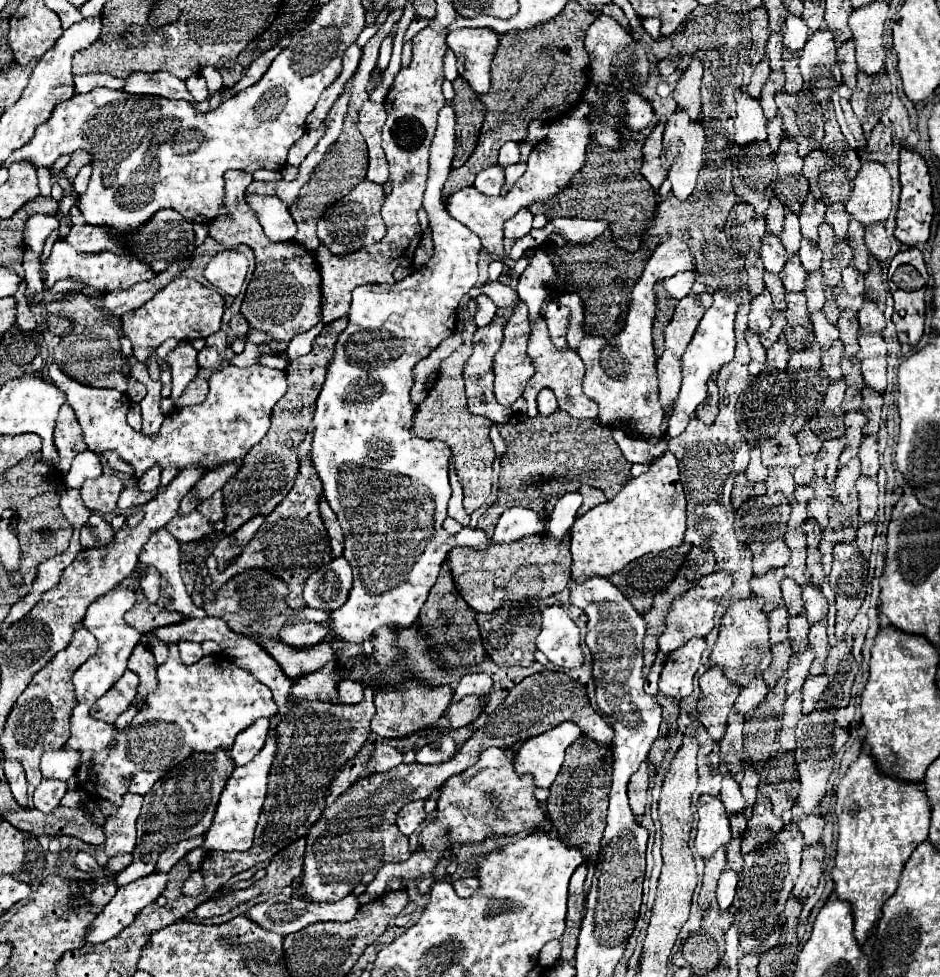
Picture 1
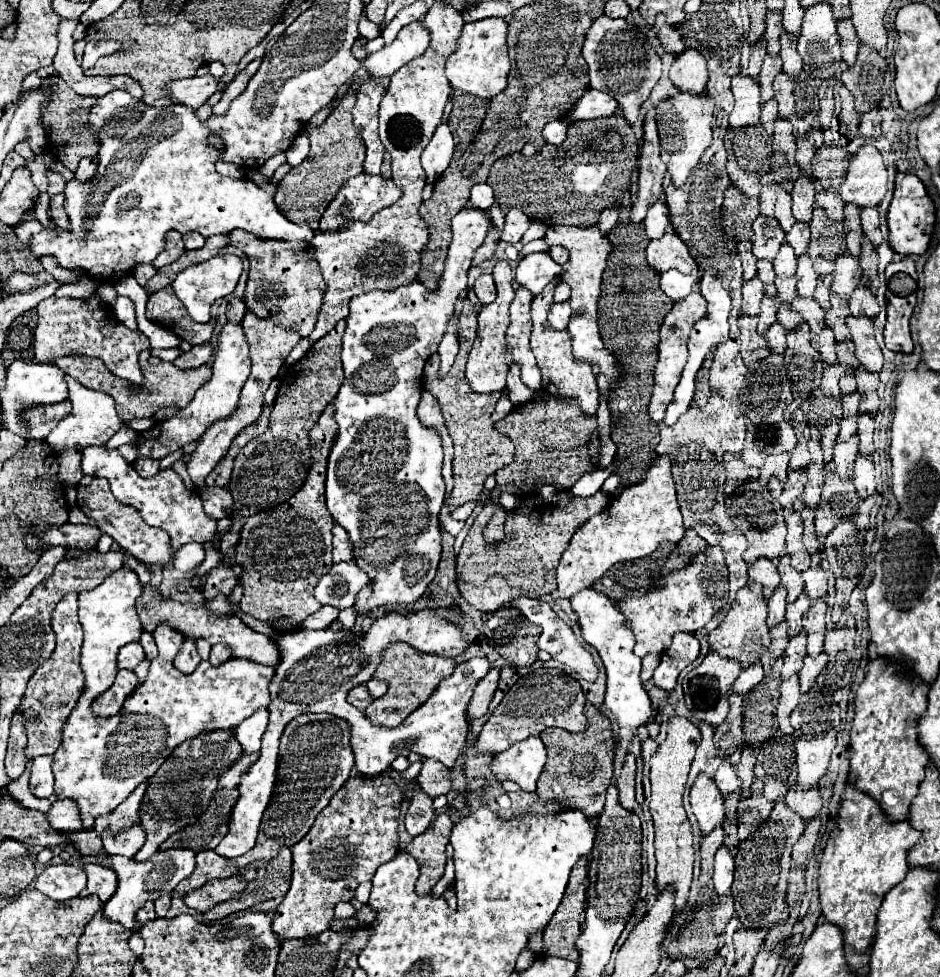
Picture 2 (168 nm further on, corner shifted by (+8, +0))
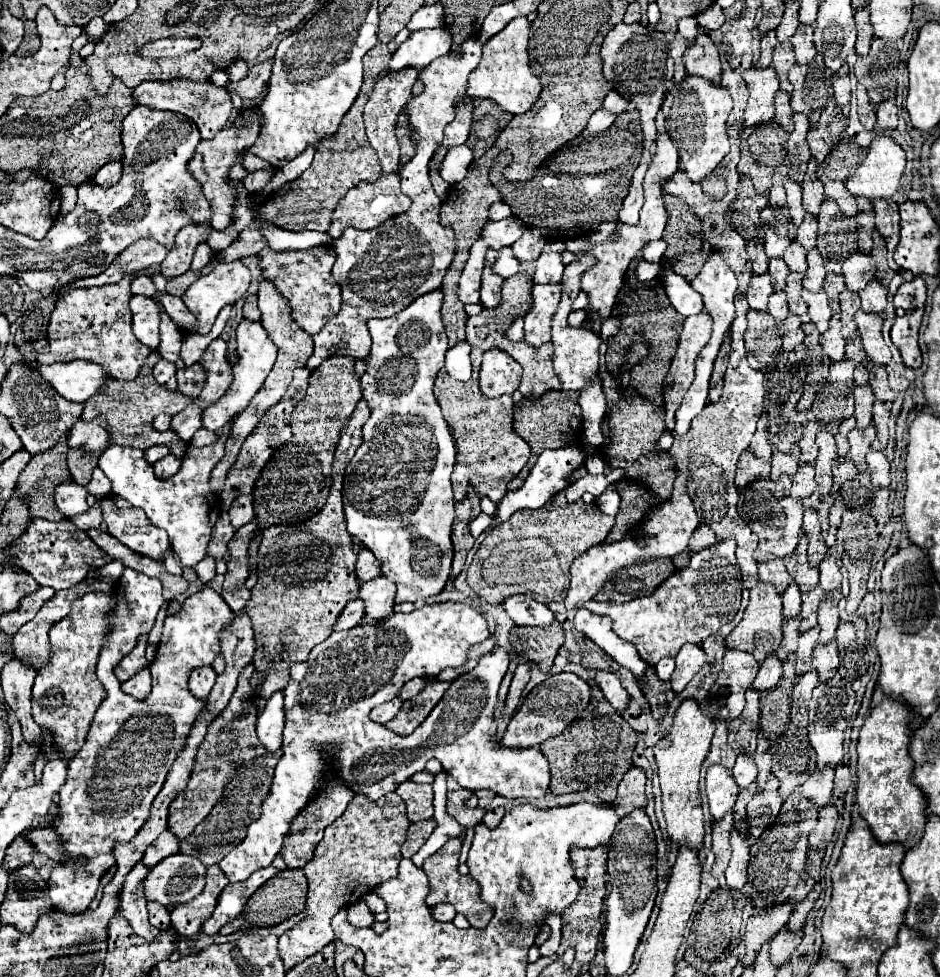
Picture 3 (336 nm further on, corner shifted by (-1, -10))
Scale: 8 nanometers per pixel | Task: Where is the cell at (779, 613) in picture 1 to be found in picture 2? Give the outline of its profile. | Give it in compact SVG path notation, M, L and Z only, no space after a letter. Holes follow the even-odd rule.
M779 586L773 596L769 598L769 618L767 618L767 624L773 628L777 624L783 622L783 616L785 616L785 596L787 596L787 590L783 586Z

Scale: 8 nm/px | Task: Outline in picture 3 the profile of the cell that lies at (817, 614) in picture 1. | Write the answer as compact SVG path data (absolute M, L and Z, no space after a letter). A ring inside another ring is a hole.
M826 556L820 564L820 588L824 592L834 592L834 590L841 590L841 583L846 572L846 568L842 566L840 558Z

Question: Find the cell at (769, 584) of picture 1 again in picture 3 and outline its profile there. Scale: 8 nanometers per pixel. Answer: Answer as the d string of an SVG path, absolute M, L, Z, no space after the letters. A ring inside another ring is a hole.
M774 558L768 564L766 562L760 564L758 566L758 574L760 574L760 582L774 584L780 594L786 590L786 586L792 580L792 576L788 574L788 570L786 570L786 566L784 566L784 562L780 558Z

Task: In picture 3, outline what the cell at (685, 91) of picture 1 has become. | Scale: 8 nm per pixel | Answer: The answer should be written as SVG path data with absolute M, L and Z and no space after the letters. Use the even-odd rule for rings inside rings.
M700 34L694 44L688 46L684 54L684 68L688 76L698 76L710 82L718 82L720 78L720 58L718 50L712 48L712 40L706 34Z

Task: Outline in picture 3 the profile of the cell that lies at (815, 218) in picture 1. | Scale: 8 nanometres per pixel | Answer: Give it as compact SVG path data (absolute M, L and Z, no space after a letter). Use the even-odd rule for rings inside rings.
M814 158L808 162L808 170L806 170L806 178L802 182L802 190L804 190L804 198L802 198L802 206L808 214L816 216L820 212L820 204L824 200L824 188L822 182L816 176L816 162Z

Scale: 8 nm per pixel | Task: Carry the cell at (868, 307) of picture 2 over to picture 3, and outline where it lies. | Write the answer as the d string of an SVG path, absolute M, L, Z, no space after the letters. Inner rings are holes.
M870 282L870 286L866 286L866 290L862 290L860 298L862 298L864 312L882 314L886 310L886 288L878 282Z

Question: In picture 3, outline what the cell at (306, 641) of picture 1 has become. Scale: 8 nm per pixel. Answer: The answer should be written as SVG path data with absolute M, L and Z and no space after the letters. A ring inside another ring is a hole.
M352 600L352 602L346 604L342 614L338 616L338 620L336 620L332 630L350 630L350 628L354 628L362 620L362 616L364 616L362 614L362 602Z

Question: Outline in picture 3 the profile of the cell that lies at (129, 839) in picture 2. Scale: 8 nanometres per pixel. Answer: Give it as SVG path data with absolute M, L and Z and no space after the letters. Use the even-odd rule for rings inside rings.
M166 830L166 832L162 832L160 838L154 840L152 846L148 846L148 850L144 852L144 856L142 856L140 862L142 862L144 866L152 868L152 866L156 866L162 858L166 858L166 856L170 856L170 854L176 854L176 852L178 852L178 840L174 838L174 834L170 834L170 830Z

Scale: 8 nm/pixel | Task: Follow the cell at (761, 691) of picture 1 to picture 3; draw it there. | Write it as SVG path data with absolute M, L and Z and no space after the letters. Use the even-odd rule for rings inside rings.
M770 654L762 664L760 664L760 670L758 670L758 676L754 680L754 690L758 692L766 692L770 688L774 688L778 684L782 676L782 662L776 658L776 654Z

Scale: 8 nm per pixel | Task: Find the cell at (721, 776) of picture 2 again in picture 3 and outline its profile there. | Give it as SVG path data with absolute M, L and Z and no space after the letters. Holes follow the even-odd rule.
M740 754L740 756L736 758L734 768L732 768L732 778L734 778L734 782L738 784L738 788L748 788L748 786L754 782L756 774L758 774L758 770L756 770L752 758Z

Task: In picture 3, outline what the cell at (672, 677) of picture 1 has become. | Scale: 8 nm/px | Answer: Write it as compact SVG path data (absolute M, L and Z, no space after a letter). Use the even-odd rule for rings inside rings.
M698 644L682 646L676 656L676 670L670 678L672 690L680 694L686 688L686 684L694 678L694 674L704 666L704 662L706 662L706 654Z

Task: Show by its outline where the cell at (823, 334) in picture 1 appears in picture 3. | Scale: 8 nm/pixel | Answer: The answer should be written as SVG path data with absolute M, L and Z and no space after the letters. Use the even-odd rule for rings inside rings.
M802 292L802 300L808 304L808 314L810 320L818 326L818 332L824 334L828 330L828 320L830 320L830 306L828 306L828 296L820 292Z

